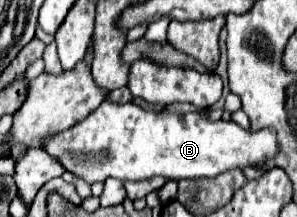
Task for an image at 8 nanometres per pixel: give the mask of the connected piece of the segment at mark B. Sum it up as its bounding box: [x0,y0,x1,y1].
[45,100,277,186]

